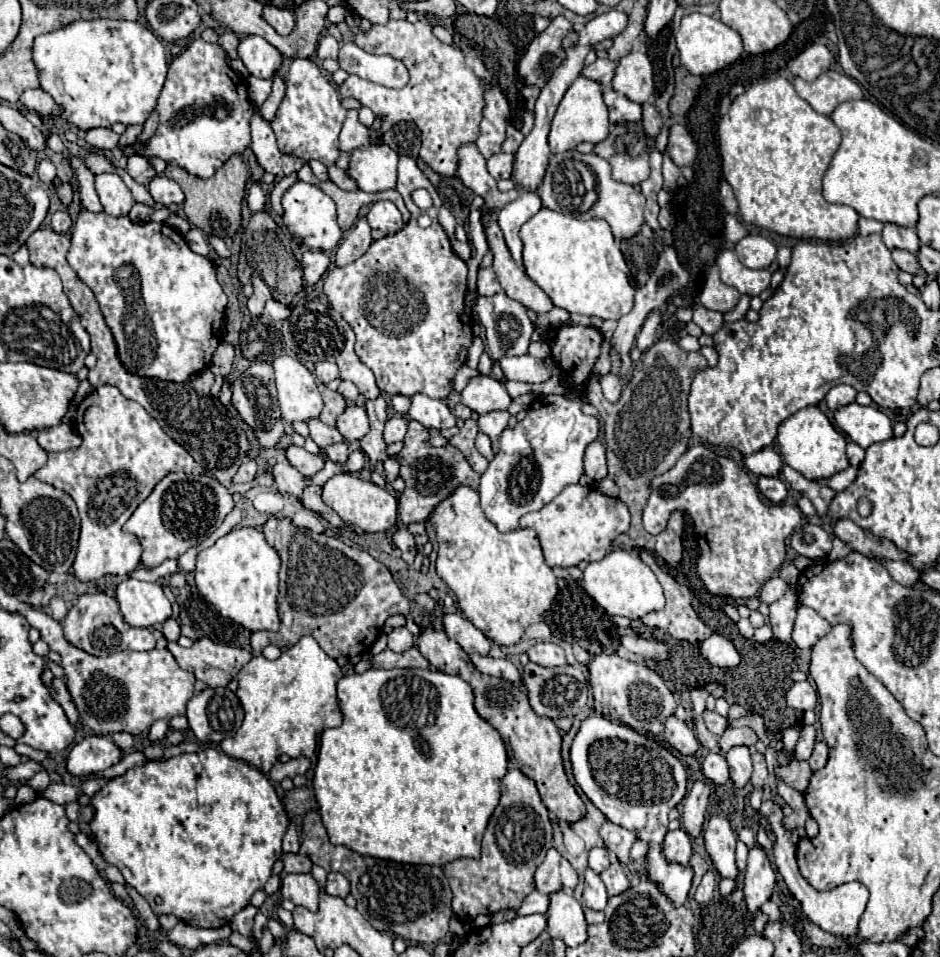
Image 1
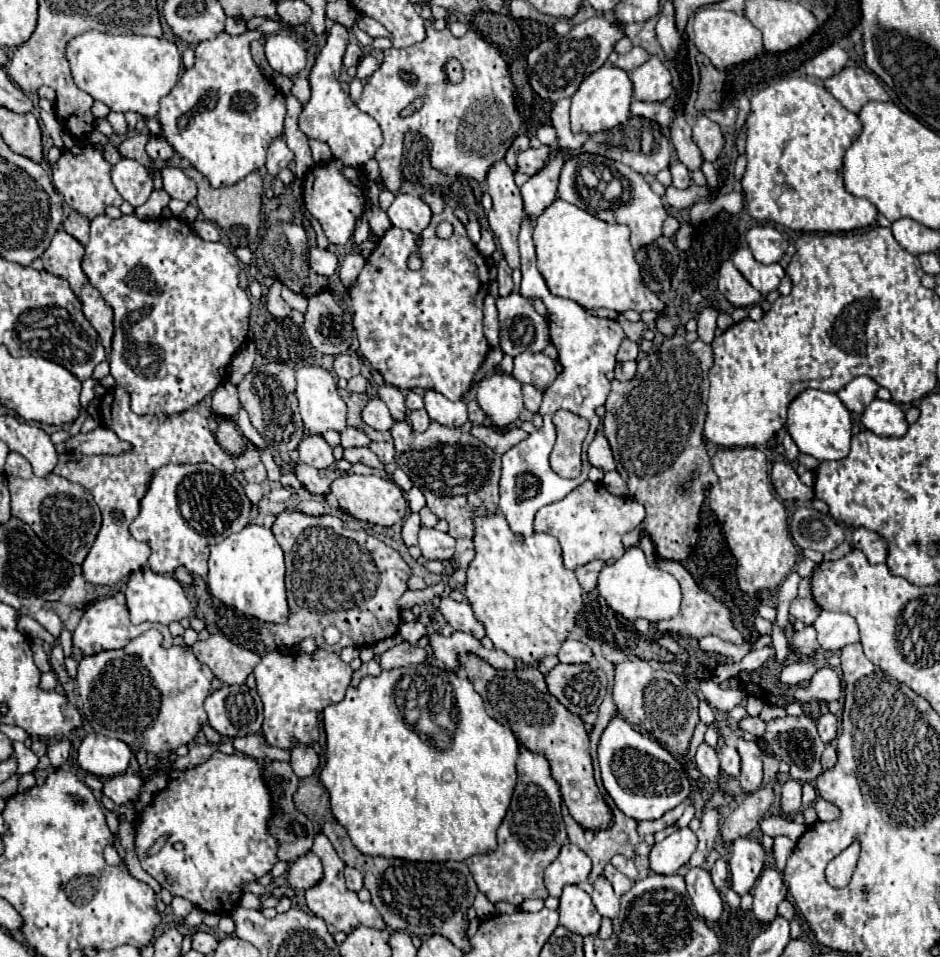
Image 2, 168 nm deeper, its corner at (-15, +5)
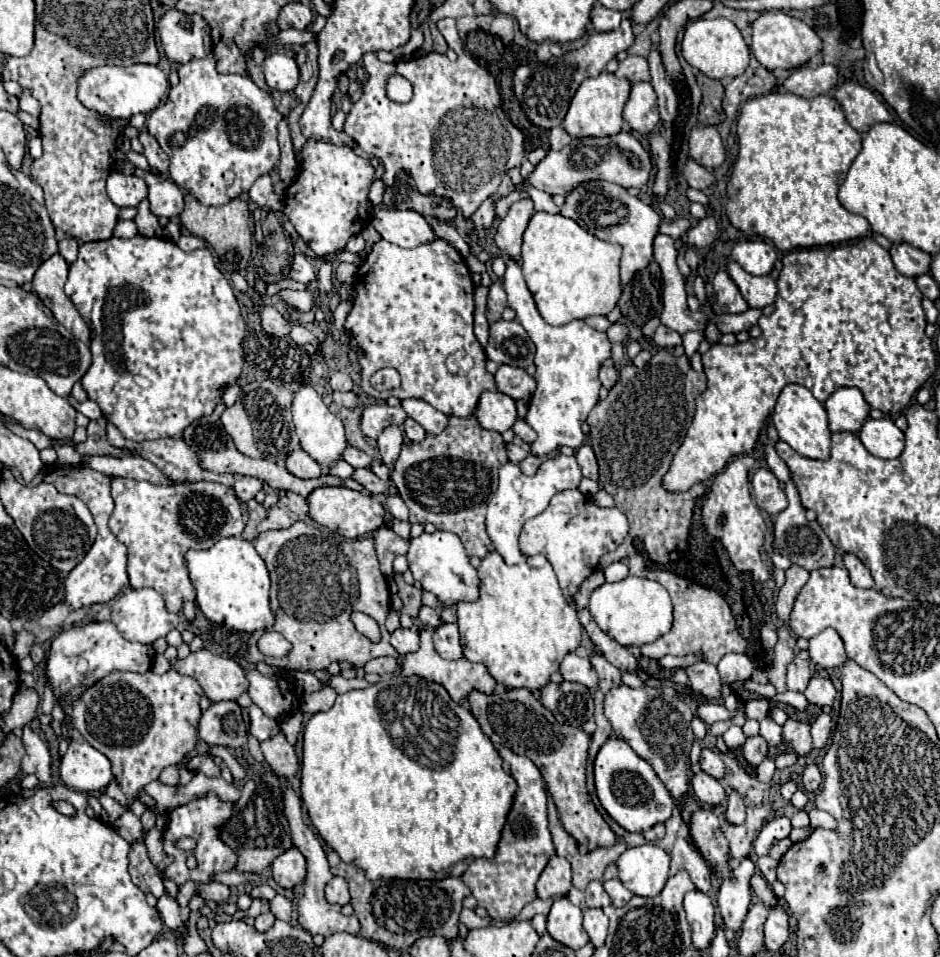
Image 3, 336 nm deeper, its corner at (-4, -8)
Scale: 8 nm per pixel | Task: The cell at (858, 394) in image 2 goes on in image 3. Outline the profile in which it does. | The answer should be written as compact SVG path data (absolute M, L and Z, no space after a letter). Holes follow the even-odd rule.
M839 388L827 398L825 410L829 416L831 432L853 432L855 434L861 430L861 424L869 416L871 406L863 398L861 390Z

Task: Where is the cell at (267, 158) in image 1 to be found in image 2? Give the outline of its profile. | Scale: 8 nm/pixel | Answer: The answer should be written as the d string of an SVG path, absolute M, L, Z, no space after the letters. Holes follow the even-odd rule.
M278 137L272 141L268 149L268 159L266 159L266 169L270 177L278 177L278 171L288 167L288 163L294 159L294 153L286 147L284 137Z

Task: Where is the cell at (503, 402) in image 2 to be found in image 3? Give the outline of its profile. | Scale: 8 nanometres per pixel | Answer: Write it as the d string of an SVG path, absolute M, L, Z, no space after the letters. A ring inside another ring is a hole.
M483 392L473 416L479 420L481 428L505 432L517 420L515 400L501 392Z

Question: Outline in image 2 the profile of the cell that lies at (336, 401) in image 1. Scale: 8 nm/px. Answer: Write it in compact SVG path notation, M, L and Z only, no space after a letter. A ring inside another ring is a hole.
M340 389L340 397L348 405L348 425L356 427L356 429L364 429L366 425L364 425L360 413L368 403L368 395L366 393L350 393L346 389Z

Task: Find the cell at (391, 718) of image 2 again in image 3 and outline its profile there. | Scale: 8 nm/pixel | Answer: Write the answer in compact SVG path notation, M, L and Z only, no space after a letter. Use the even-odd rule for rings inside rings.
M395 674L393 678L385 678L365 690L349 690L345 694L339 694L337 696L337 702L331 710L327 712L319 712L319 714L313 714L313 718L307 722L305 726L305 736L303 736L303 766L301 766L301 798L303 798L303 804L307 806L307 812L309 812L309 818L313 822L313 826L317 828L317 832L321 834L321 838L341 856L341 860L345 860L347 864L355 864L359 866L361 870L365 870L365 874L369 876L369 880L377 880L377 878L405 878L405 880L435 880L435 878L445 878L451 868L457 870L459 864L463 864L463 870L465 866L471 862L471 860L477 860L477 858L493 858L495 856L495 848L497 848L497 842L499 842L499 836L501 836L501 828L505 824L505 818L507 818L507 812L511 808L511 802L513 802L513 792L517 790L517 784L515 780L503 772L501 768L501 756L499 752L493 748L491 740L481 732L477 720L473 718L471 710L463 704L457 704L451 700L451 696L447 694L447 690L441 686L441 684L435 684L435 682L427 682L425 678L419 678L419 676L403 676L403 674Z

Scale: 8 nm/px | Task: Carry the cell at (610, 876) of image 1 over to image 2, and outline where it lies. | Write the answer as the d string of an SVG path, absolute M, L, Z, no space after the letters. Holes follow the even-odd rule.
M606 865L606 869L604 869L604 877L612 883L614 893L616 893L618 897L624 895L624 893L632 887L632 881L630 881L626 875L622 875L620 871L616 871L612 865Z

